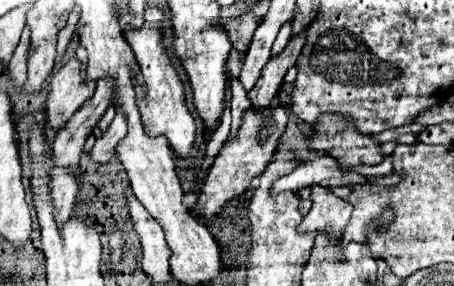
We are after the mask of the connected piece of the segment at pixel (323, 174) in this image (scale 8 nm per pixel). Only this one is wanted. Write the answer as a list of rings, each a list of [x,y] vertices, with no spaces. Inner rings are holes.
[[[299,149],[301,167],[293,169],[289,175],[281,177],[275,183],[273,191],[285,191],[285,189],[303,189],[313,185],[327,185],[327,187],[339,187],[339,185],[357,185],[365,179],[359,171],[341,169],[333,157],[313,157],[305,149]]]

